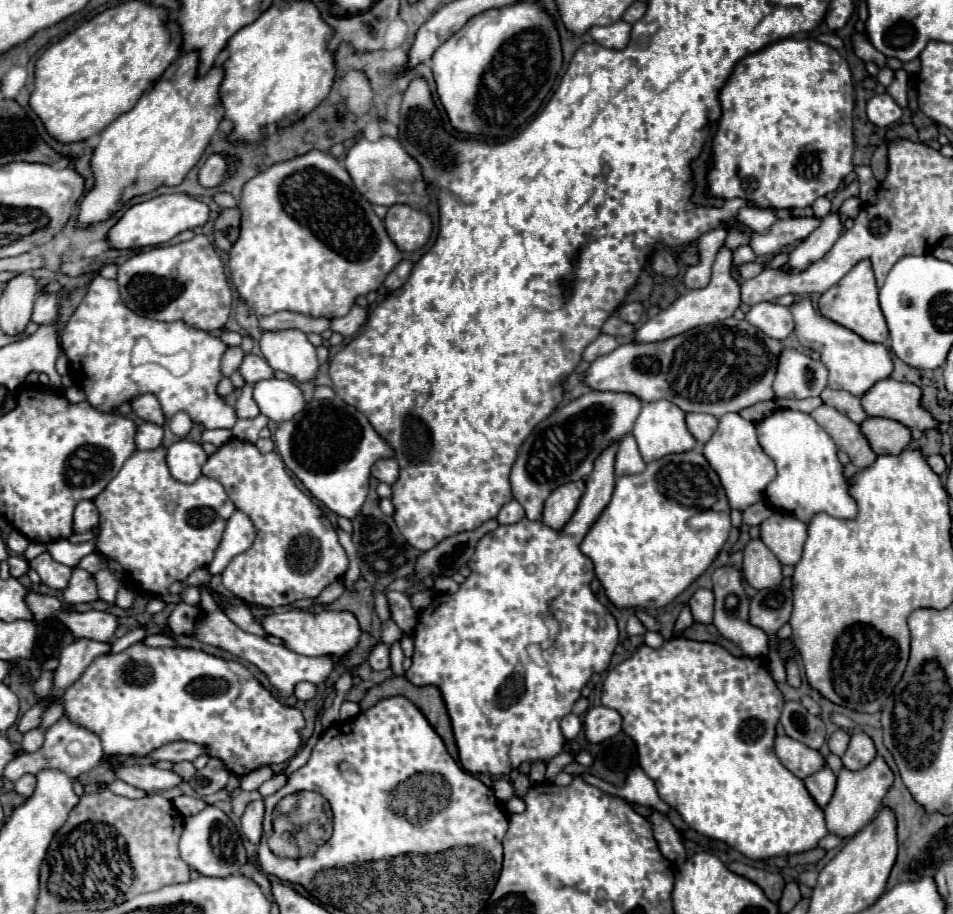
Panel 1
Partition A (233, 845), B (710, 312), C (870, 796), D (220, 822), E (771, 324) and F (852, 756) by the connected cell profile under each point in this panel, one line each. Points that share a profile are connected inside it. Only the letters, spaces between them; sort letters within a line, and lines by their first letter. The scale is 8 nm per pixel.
A D
B
C
E
F

